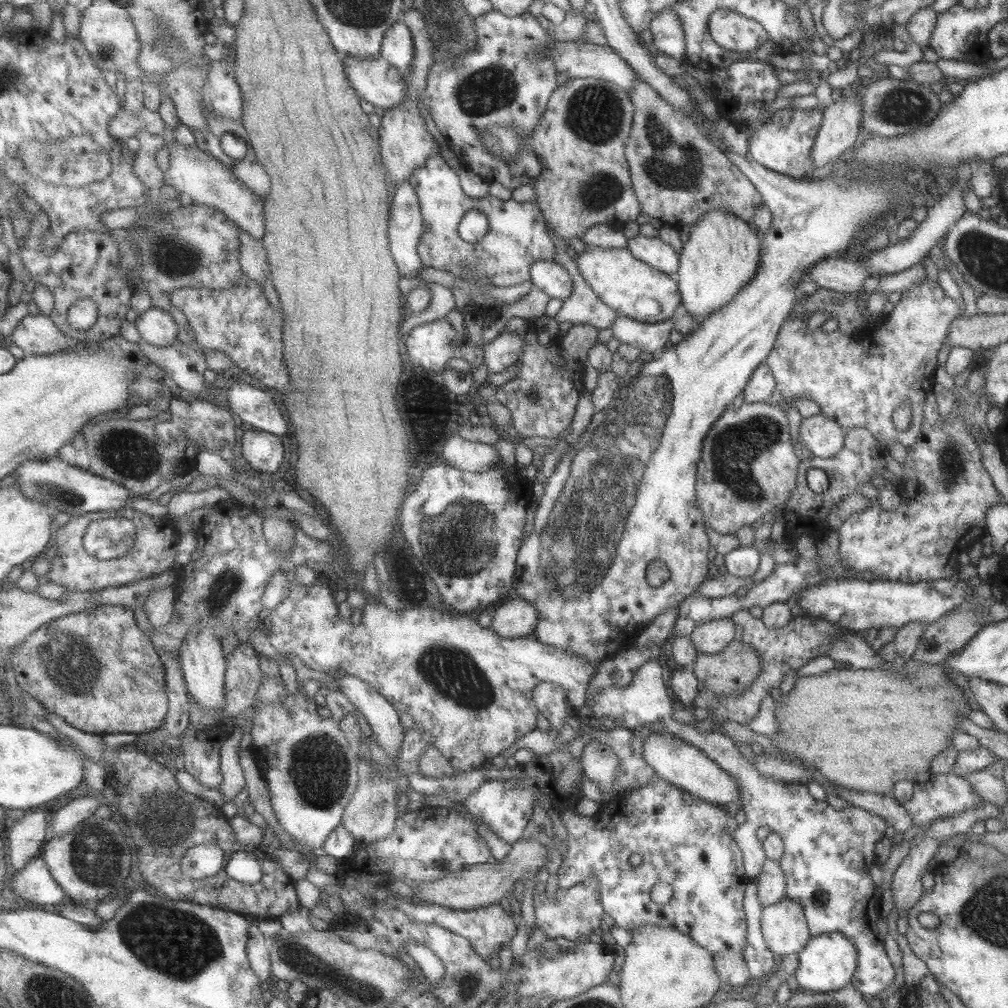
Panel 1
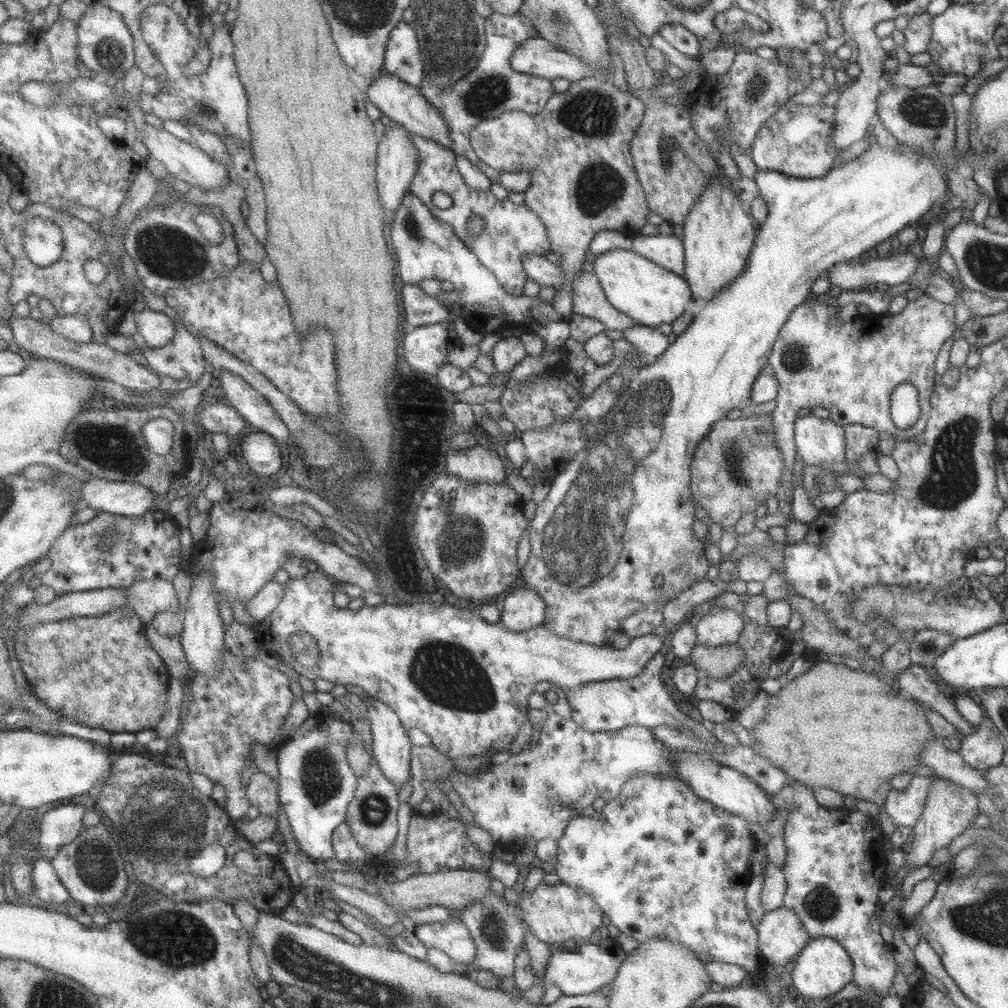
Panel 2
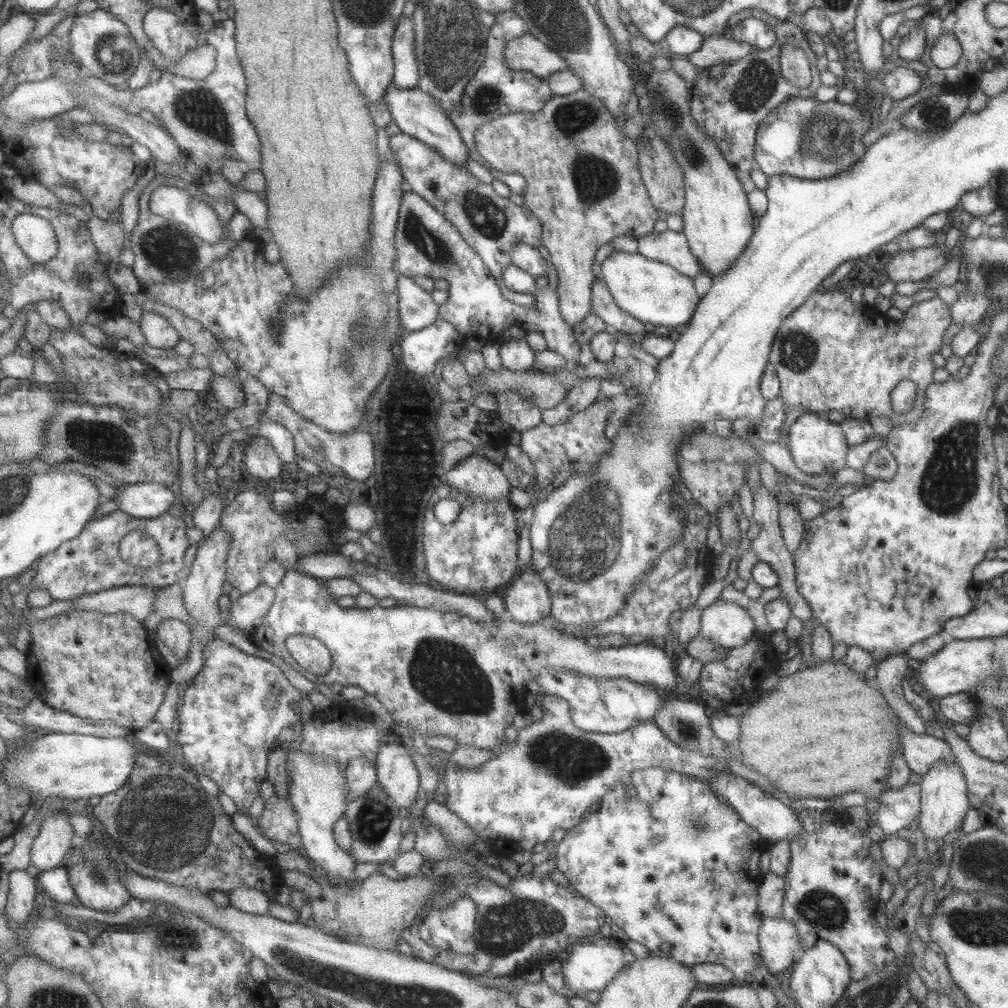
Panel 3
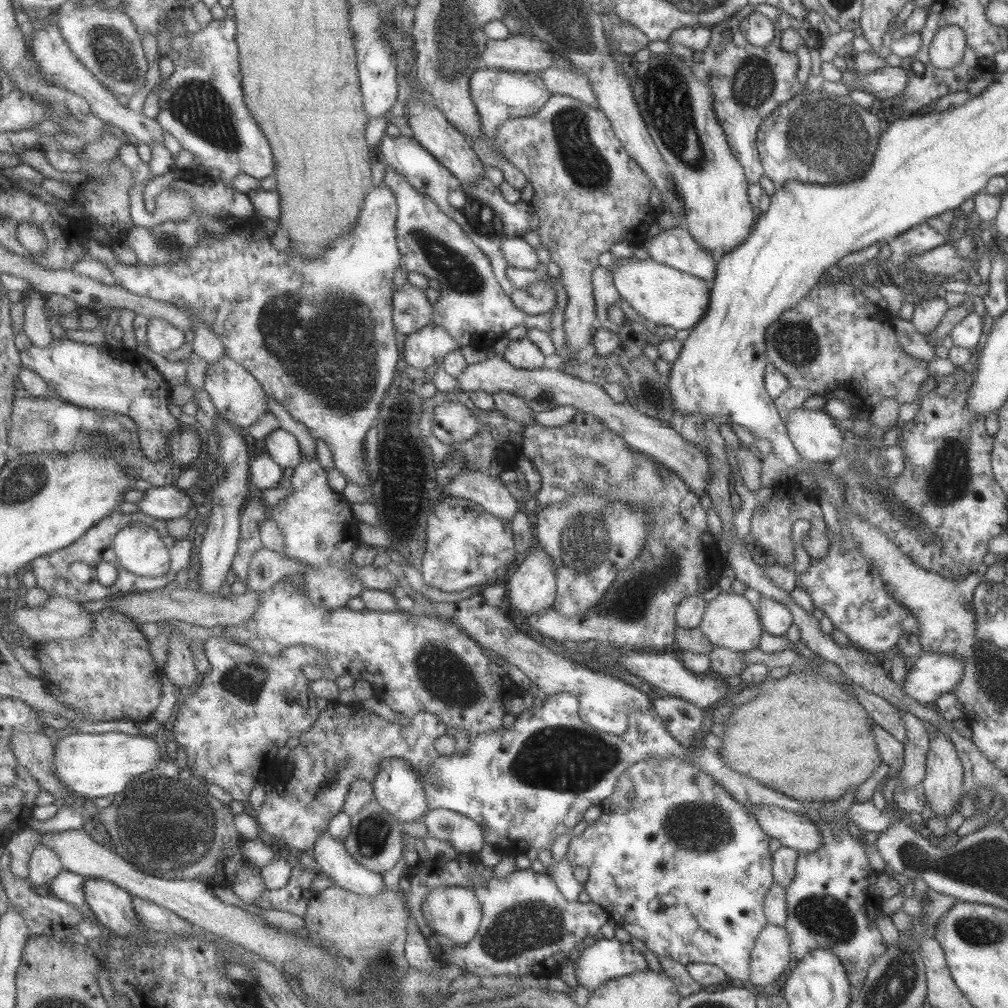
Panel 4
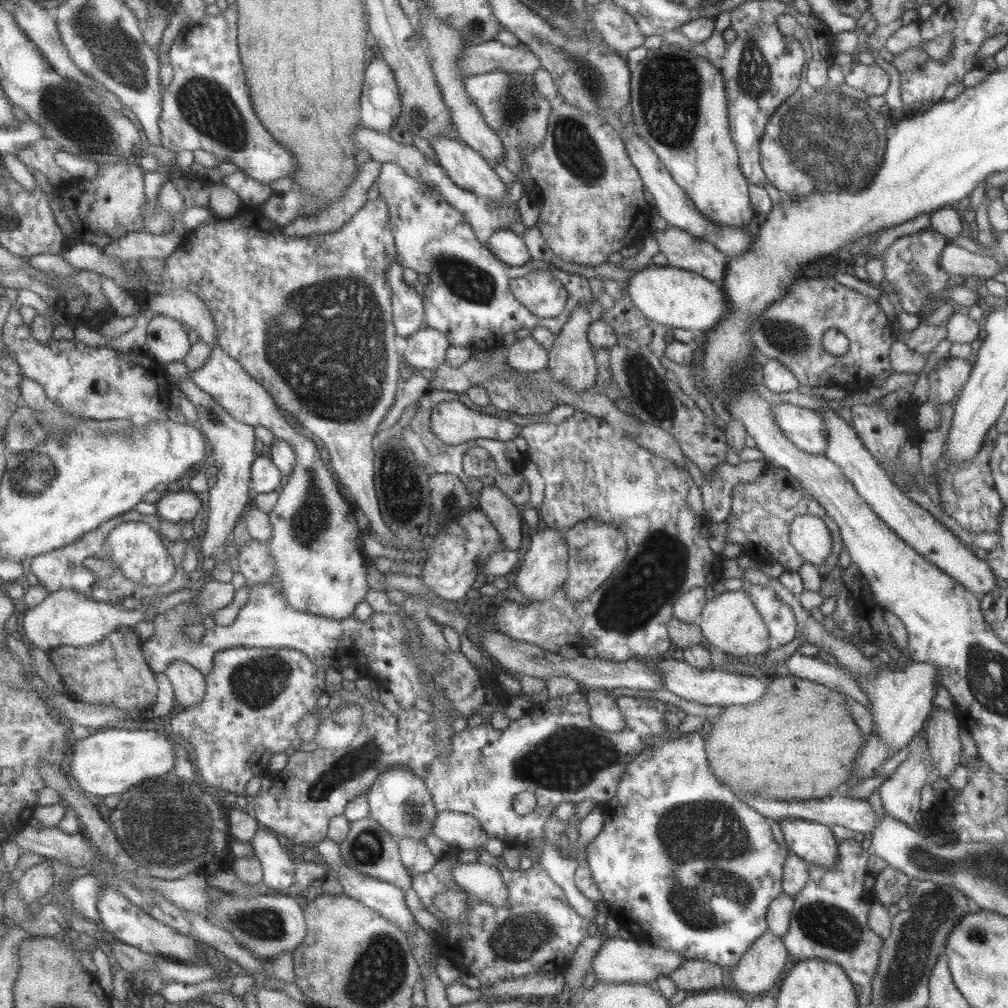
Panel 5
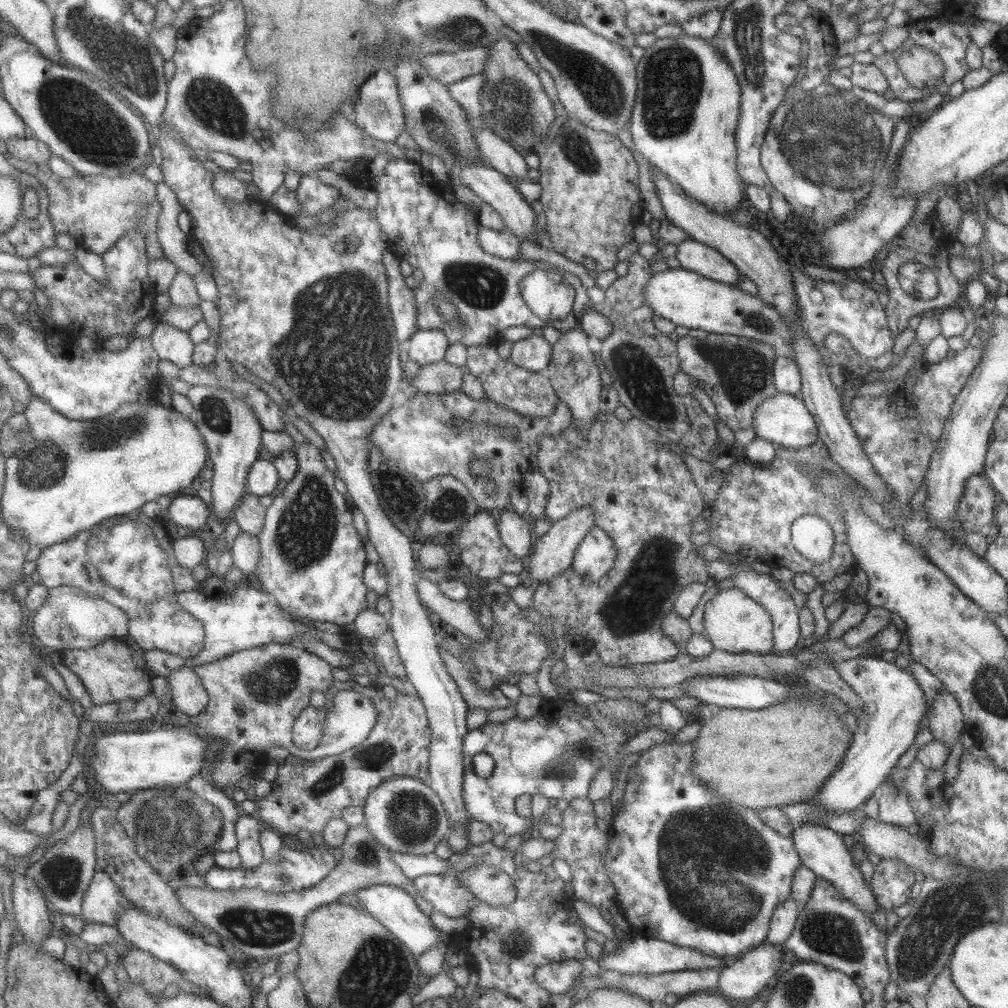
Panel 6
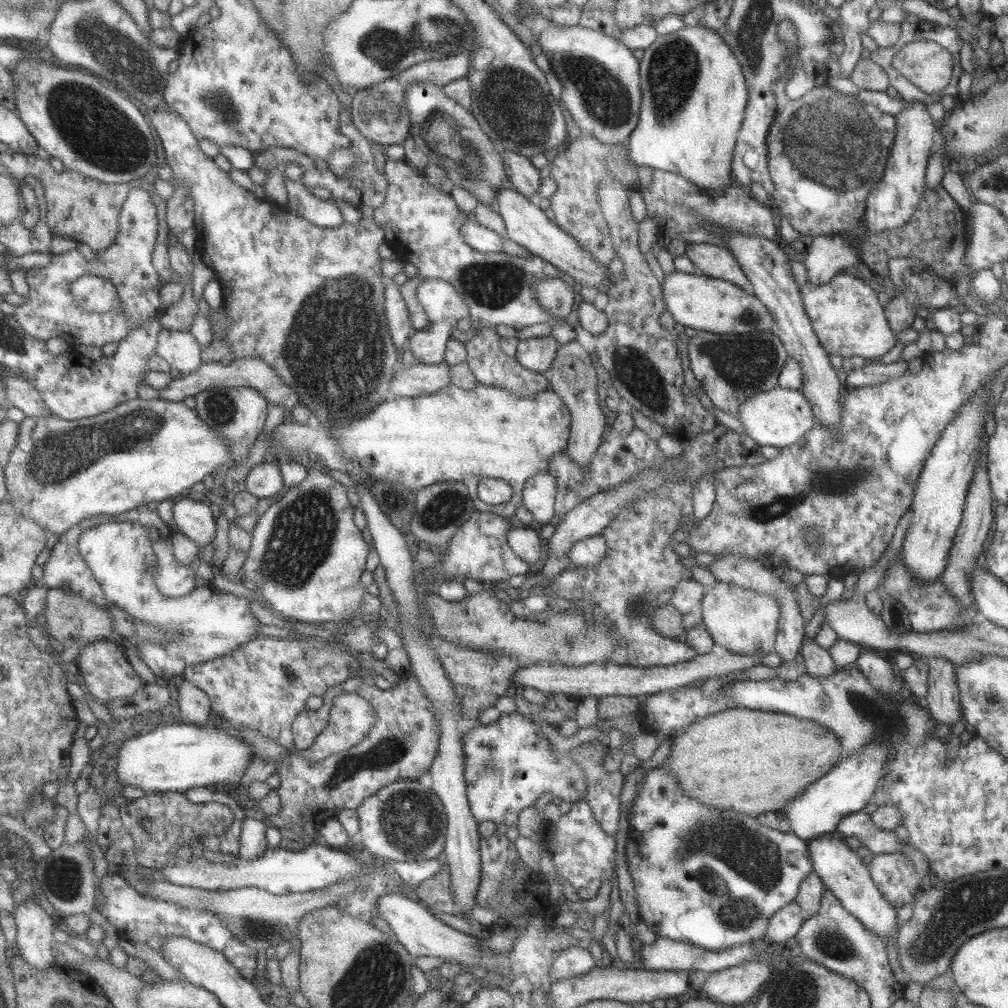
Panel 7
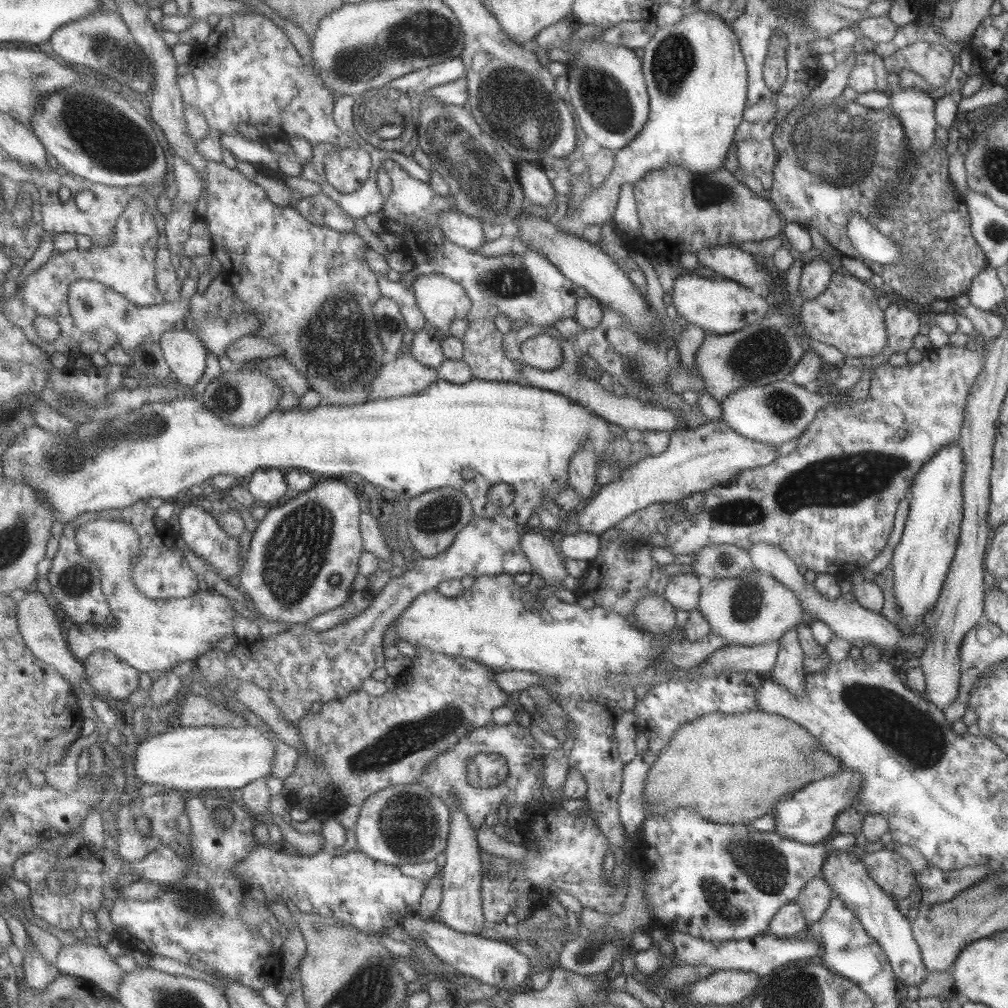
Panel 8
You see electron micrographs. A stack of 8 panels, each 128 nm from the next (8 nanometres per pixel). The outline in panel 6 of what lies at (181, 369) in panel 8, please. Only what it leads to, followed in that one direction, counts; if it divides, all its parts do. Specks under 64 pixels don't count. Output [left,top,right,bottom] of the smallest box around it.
[151,321,196,369]

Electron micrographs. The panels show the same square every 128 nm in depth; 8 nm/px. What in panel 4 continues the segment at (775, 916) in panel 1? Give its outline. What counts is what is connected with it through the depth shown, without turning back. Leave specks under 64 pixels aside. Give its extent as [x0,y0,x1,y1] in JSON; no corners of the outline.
[746,924,789,986]

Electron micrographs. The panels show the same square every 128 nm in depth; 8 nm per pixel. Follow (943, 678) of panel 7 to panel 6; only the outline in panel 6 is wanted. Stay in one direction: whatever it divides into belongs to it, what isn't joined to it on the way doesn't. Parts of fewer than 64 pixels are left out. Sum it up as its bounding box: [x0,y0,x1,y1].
[927,686,965,748]

